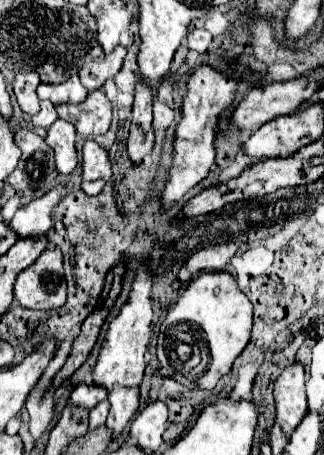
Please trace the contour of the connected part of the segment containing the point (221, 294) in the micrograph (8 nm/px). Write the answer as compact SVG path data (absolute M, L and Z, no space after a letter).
M211 272L197 276L161 324L157 340L157 356L165 376L187 388L213 390L215 384L231 372L235 358L249 342L253 324L253 306L237 288L227 272Z

